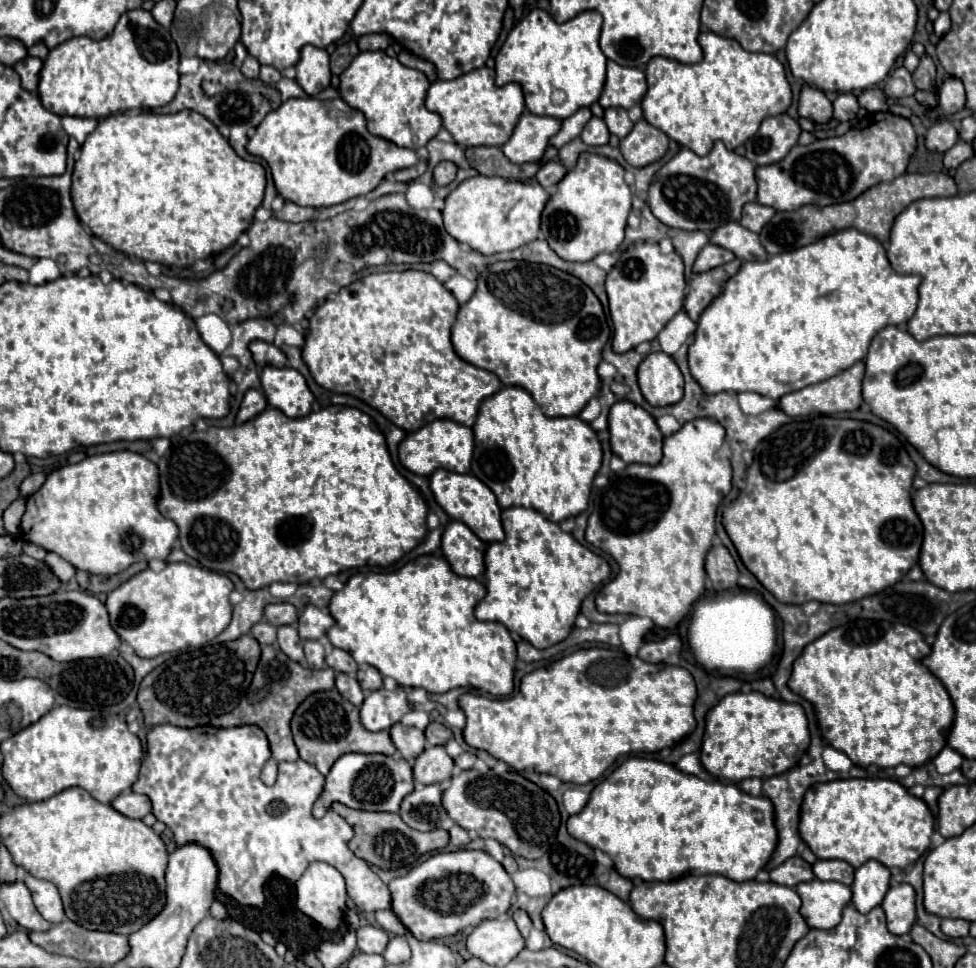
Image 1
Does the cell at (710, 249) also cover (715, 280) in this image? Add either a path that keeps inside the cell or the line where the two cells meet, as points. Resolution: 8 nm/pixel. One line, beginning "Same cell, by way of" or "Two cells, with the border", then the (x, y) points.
Two cells, with the border (693, 274), (711, 271), (713, 268), (722, 266), (723, 264), (731, 263), (736, 257)

